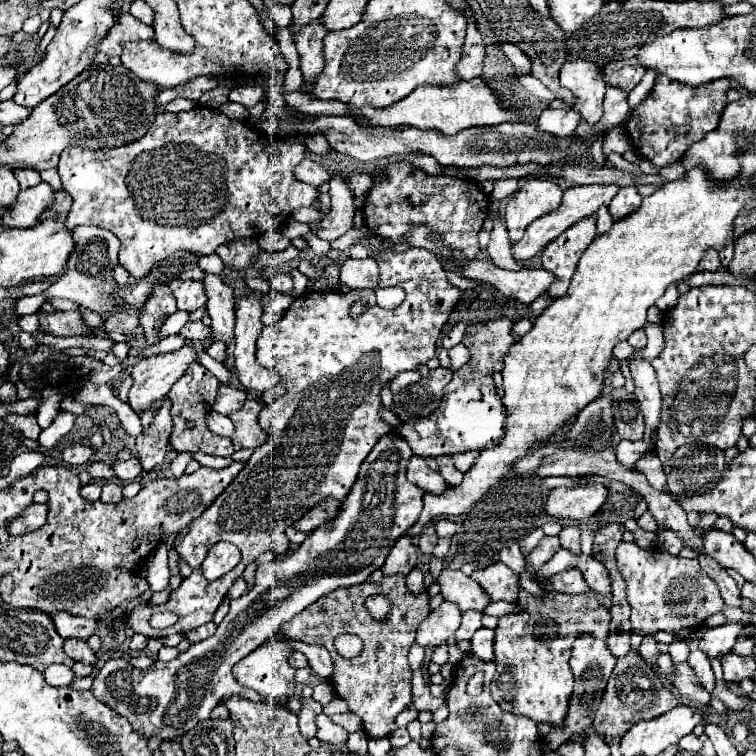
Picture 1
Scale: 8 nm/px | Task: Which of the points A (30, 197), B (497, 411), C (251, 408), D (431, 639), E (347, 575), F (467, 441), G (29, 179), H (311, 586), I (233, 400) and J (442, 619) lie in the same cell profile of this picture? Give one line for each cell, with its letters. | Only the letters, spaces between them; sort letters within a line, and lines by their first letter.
A
B F
C
D J
E H
G
I

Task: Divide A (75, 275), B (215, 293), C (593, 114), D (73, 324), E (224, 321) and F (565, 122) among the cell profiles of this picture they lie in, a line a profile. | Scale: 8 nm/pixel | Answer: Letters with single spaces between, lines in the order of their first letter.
A
B E
C
D
F

